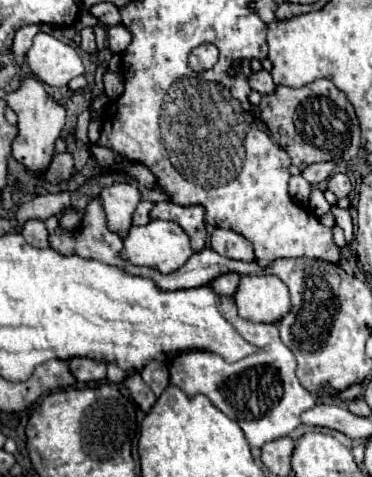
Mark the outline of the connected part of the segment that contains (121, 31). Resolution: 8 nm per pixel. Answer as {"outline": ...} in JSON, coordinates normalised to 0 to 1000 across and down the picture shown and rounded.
{"outline":[[[312,52],[290,61],[290,99],[301,111],[333,111],[355,90],[355,69],[333,52]]]}

